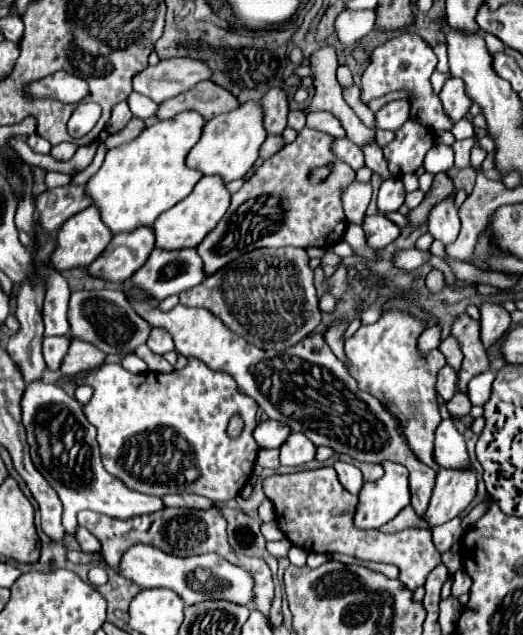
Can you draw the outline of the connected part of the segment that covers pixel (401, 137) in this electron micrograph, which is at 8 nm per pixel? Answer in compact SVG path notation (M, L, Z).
M408 118L394 134L396 138L384 146L384 158L390 172L400 178L422 166L426 152L434 146L434 132Z

